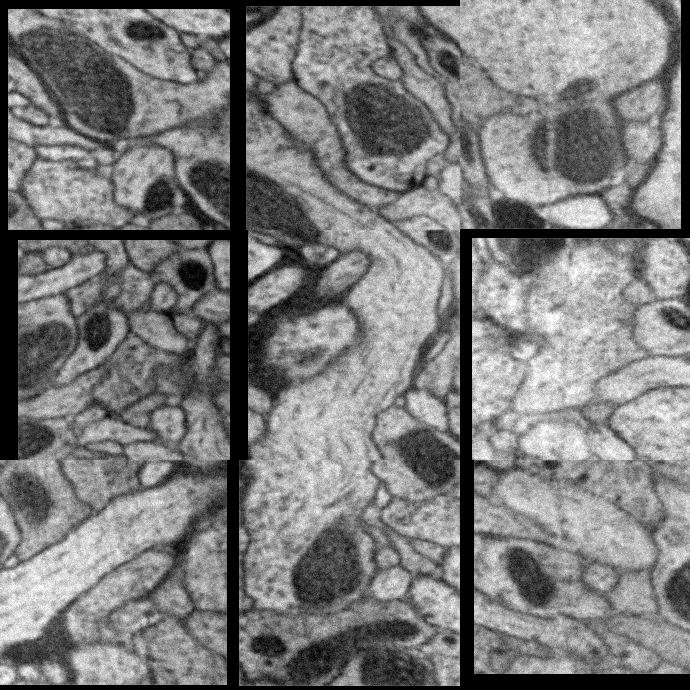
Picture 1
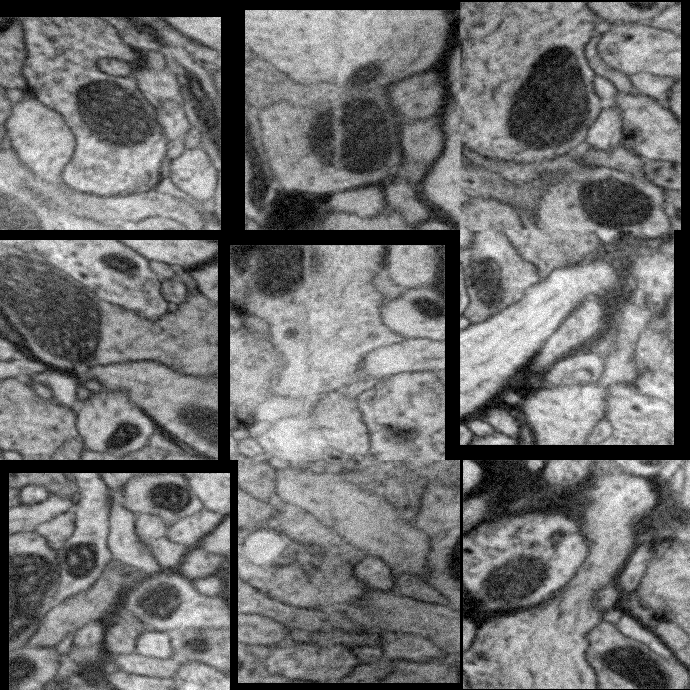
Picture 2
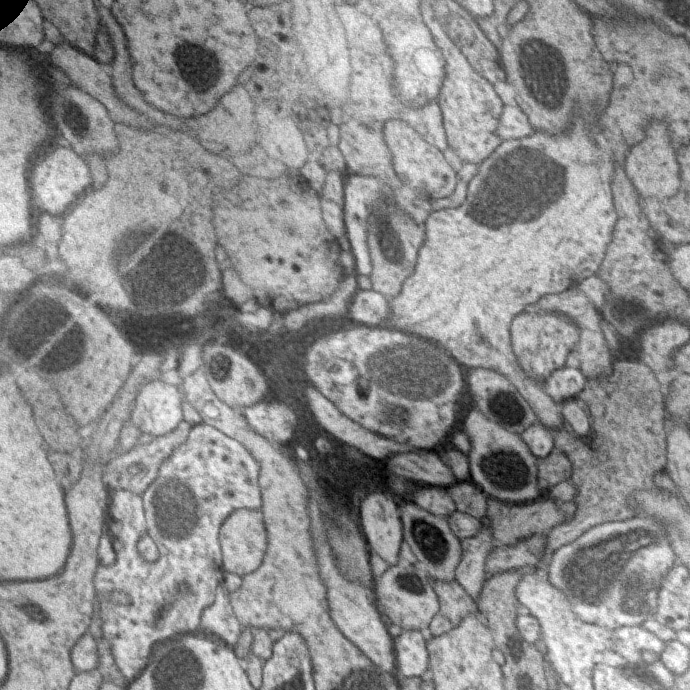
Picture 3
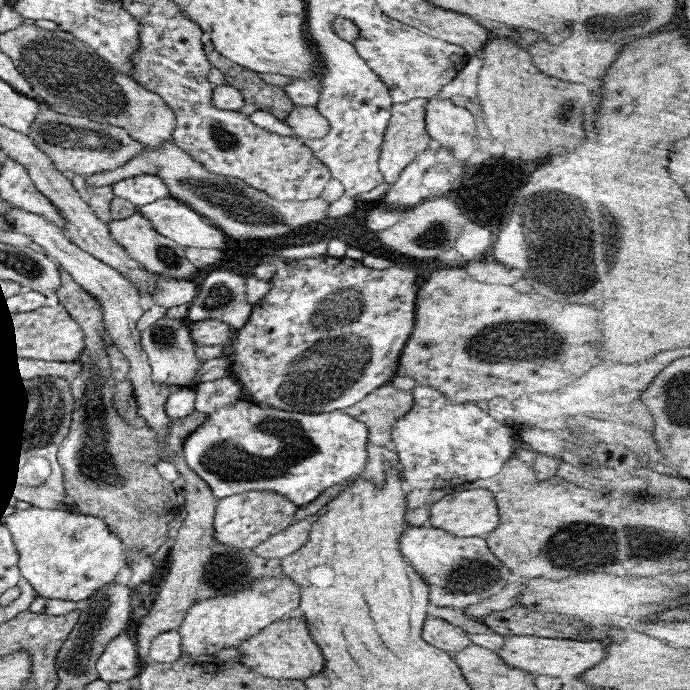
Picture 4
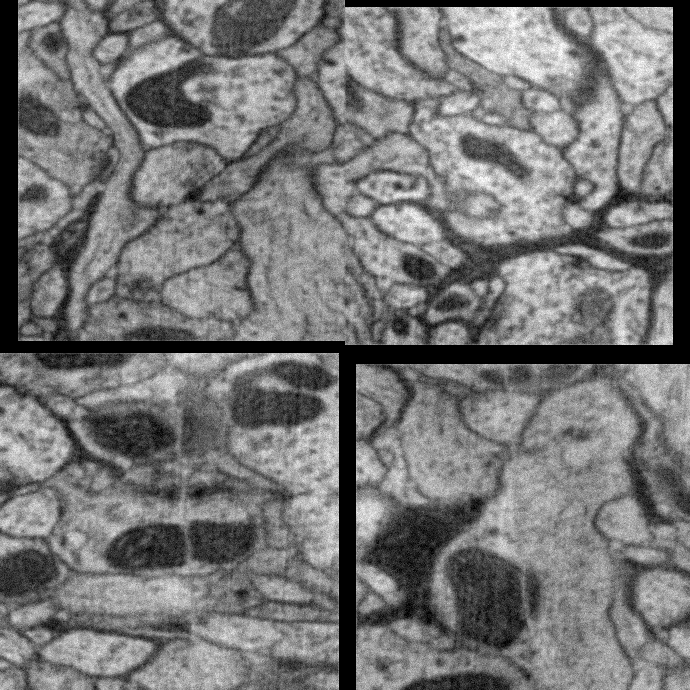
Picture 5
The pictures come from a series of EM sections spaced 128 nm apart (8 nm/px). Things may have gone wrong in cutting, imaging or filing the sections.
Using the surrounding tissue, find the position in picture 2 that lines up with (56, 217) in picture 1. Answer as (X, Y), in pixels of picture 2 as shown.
(30, 448)

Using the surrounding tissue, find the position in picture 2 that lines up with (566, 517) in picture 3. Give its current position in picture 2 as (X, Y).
(72, 605)

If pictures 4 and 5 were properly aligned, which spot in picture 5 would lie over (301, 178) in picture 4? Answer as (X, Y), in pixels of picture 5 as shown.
(544, 177)

